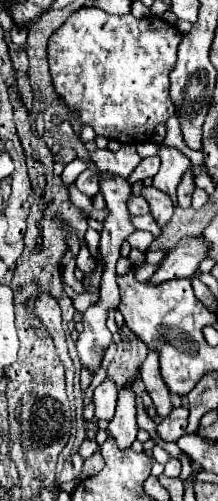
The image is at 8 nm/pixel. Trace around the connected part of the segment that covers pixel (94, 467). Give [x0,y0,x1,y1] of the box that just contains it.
[82,452,104,476]

